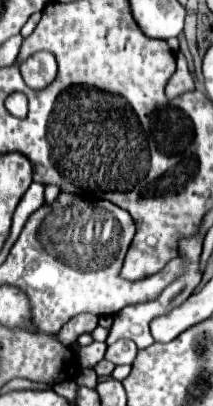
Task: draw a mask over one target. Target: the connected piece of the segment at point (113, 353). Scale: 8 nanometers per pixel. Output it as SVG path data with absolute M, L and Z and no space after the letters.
M118 340L116 344L108 346L104 358L114 362L114 364L132 364L136 354L138 354L138 348L136 348L134 342L130 342L130 340Z

